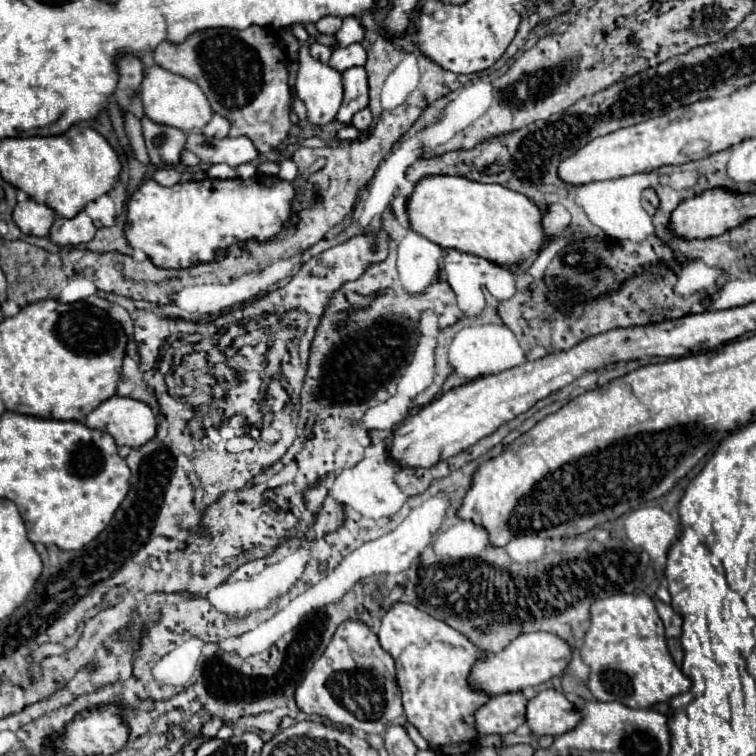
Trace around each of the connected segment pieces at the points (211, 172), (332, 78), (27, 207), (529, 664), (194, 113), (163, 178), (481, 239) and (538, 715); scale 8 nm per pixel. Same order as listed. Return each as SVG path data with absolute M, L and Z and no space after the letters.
M220 163L220 165L212 165L208 171L206 171L206 175L208 177L216 177L216 179L234 179L236 177L236 171L230 167L230 165L226 165L226 163Z
M308 45L298 49L298 79L296 93L308 109L308 121L314 125L330 123L342 103L342 79L340 73L326 63L312 59Z
M26 199L16 203L12 219L24 235L46 237L54 221L54 211L46 205L36 203L34 199Z
M526 633L518 635L514 643L510 643L506 649L502 649L498 655L484 652L484 657L474 663L470 669L468 685L472 691L486 693L486 695L504 695L504 693L516 693L526 687L536 687L552 677L558 677L564 667L570 663L572 651L566 641L552 633Z
M152 65L152 67L146 69L140 97L142 97L146 117L150 117L152 121L162 123L162 125L178 127L178 129L182 129L186 133L200 131L214 115L206 95L202 93L202 89L194 81L190 81L186 77L180 77L180 75L174 75L174 73L166 71L166 69L158 67L158 65Z
M164 167L164 169L158 169L156 173L154 173L154 181L156 183L160 183L160 185L176 185L178 181L180 181L180 171L178 169L174 169L174 167Z
M424 177L408 197L406 213L410 227L442 249L470 253L502 267L514 267L530 259L550 241L542 227L542 207L502 185L484 185L466 177Z
M546 689L526 705L526 723L534 737L562 735L572 731L578 721L578 711L558 689Z

